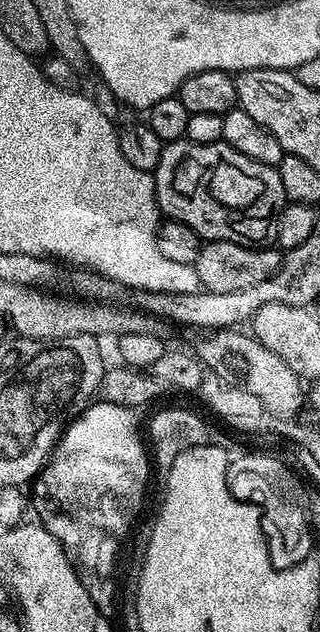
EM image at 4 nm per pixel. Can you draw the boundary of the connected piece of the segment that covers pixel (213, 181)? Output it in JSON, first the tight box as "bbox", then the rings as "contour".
{"bbox":[155,141,287,247],"contour":[[[178,141],[162,146],[155,182],[160,214],[166,220],[187,225],[196,235],[201,236],[202,240],[231,241],[244,247],[267,247],[276,244],[281,210],[287,206],[283,181],[279,181],[277,168],[251,161],[251,157],[243,157],[243,153],[231,149],[223,141],[211,145]]]}

